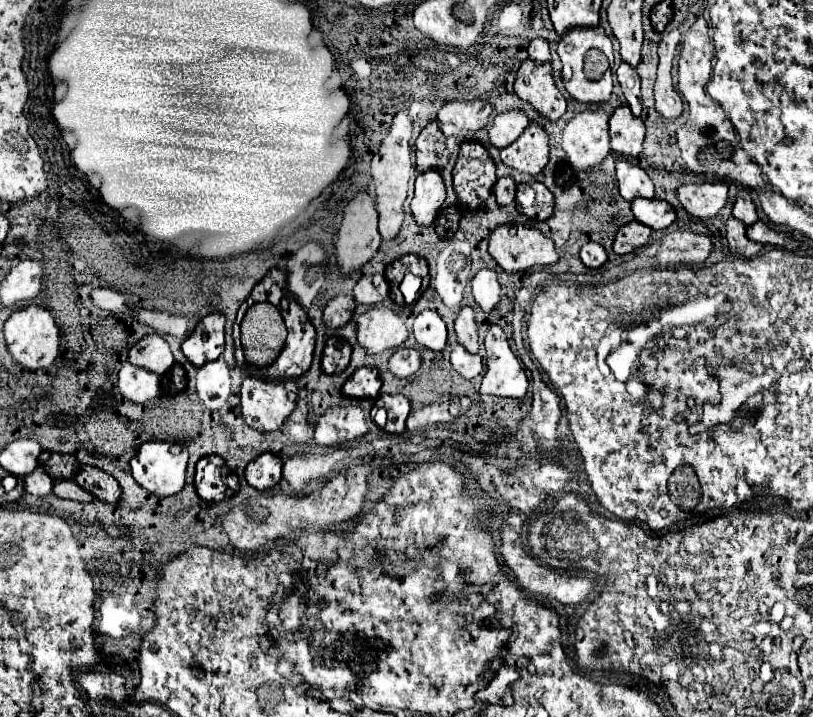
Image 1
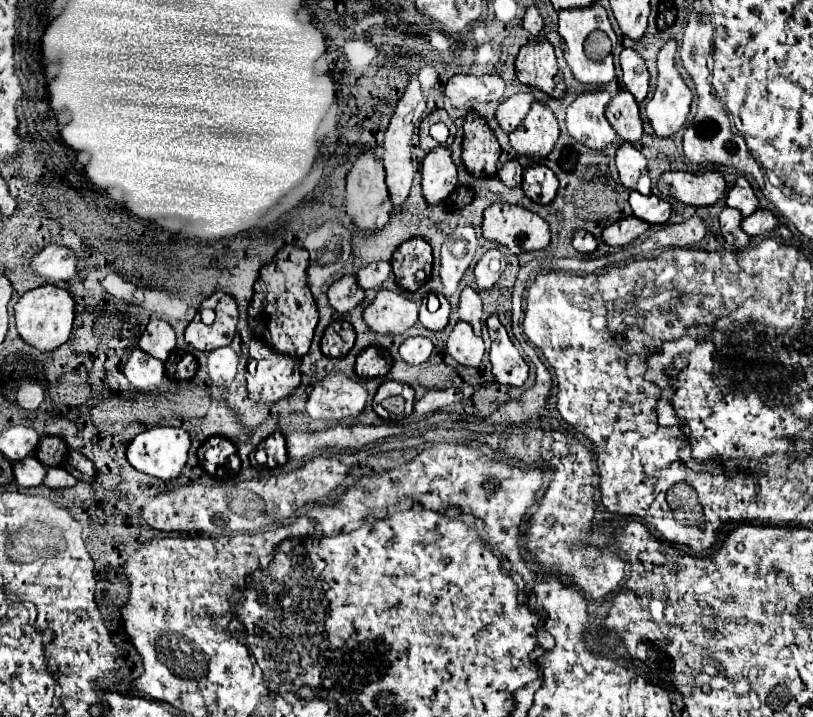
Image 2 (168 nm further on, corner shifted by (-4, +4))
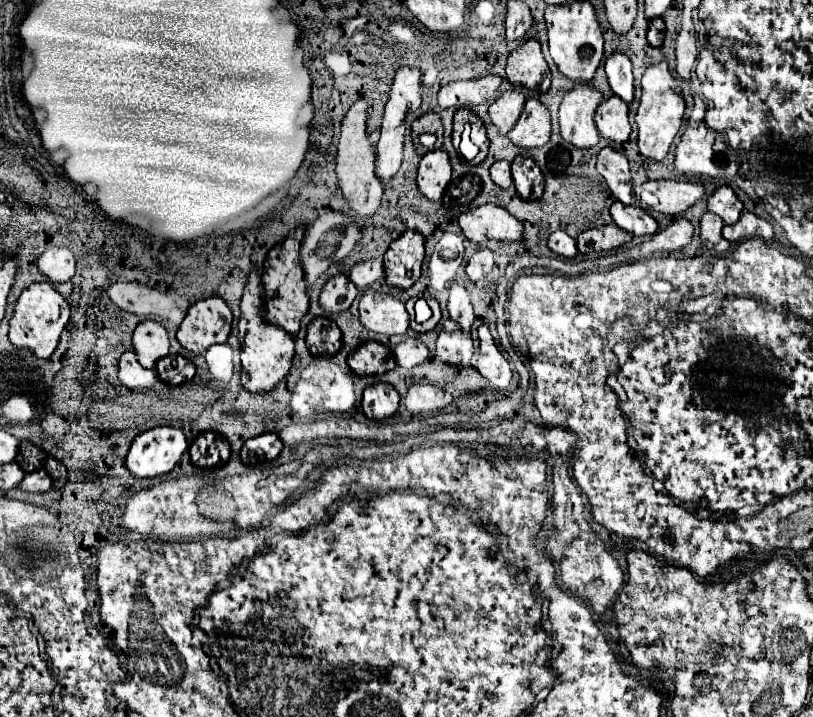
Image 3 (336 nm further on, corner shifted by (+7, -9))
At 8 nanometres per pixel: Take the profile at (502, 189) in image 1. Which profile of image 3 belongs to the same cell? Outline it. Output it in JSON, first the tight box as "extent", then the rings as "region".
{"extent":[491,161,513,189],"region":[[[497,161],[493,163],[491,167],[491,179],[497,187],[501,189],[507,189],[511,183],[513,183],[513,177],[511,177],[511,165],[507,161]]]}

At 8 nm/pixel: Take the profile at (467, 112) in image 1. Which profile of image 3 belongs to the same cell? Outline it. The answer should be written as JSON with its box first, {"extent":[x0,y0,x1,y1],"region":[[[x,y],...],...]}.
{"extent":[439,75,501,107],"region":[[[489,75],[471,81],[453,81],[443,85],[439,91],[439,107],[475,107],[485,101],[493,101],[497,97],[497,89],[501,85],[501,77]]]}

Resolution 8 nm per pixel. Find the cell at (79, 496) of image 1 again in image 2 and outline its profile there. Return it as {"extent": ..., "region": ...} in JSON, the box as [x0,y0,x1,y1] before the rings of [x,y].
{"extent":[44,468,78,488],"region":[[[48,468],[46,470],[46,478],[44,484],[48,488],[68,488],[74,486],[78,480],[74,480],[74,476],[70,476],[64,468]]]}

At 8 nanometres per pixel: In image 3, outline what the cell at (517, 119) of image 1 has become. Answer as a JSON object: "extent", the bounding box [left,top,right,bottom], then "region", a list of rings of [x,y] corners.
{"extent":[489,91,525,135],"region":[[[507,91],[499,99],[495,99],[489,107],[491,123],[497,127],[501,135],[507,135],[517,123],[525,105],[525,95],[521,91]]]}

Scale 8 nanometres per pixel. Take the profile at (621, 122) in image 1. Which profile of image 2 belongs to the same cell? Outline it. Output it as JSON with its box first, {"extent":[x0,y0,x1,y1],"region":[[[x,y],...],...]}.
{"extent":[606,90,642,144],"region":[[[628,90],[618,92],[610,100],[606,108],[606,118],[620,136],[620,140],[634,144],[642,138],[642,120],[638,114],[638,102]]]}

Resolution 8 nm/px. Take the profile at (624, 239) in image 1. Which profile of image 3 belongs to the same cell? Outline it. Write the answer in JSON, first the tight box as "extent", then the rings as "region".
{"extent":[577,225,633,253],"region":[[[605,225],[601,229],[585,231],[577,237],[577,249],[581,253],[593,253],[593,251],[611,251],[619,249],[621,245],[629,243],[633,239],[631,233],[619,229],[617,225]]]}

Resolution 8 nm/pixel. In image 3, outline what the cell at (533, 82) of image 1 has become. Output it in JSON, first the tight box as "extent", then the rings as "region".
{"extent":[507,39,549,91],"region":[[[527,39],[507,59],[507,79],[515,87],[537,91],[541,81],[547,75],[549,75],[549,67],[547,67],[541,47],[535,39]]]}

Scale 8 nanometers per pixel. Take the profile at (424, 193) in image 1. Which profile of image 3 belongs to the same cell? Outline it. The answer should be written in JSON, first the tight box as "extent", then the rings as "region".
{"extent":[417,151,451,201],"region":[[[429,151],[423,155],[417,173],[417,187],[429,201],[439,201],[451,181],[451,163],[447,151]]]}

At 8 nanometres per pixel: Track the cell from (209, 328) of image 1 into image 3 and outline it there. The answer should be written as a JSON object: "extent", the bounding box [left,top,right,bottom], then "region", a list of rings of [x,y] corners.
{"extent":[177,297,231,353],"region":[[[209,297],[189,307],[179,331],[177,341],[193,353],[205,353],[209,345],[225,343],[231,331],[231,309],[221,297]]]}

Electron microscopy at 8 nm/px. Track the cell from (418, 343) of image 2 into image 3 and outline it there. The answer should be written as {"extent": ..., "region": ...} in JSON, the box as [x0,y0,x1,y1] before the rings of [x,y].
{"extent":[393,339,429,369],"region":[[[407,339],[407,341],[401,341],[401,343],[395,345],[393,355],[395,355],[397,365],[401,365],[405,369],[413,369],[413,367],[417,367],[419,363],[423,363],[427,359],[429,351],[421,341]]]}

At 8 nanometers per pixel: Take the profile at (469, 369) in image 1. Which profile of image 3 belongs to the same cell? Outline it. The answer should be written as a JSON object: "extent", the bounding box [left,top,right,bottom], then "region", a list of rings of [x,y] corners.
{"extent":[437,319,473,363],"region":[[[447,319],[437,337],[437,357],[449,363],[469,363],[473,357],[473,341],[455,321]]]}

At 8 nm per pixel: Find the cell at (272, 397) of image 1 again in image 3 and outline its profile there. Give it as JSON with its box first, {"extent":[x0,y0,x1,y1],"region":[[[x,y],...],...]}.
{"extent":[239,273,295,393],"region":[[[259,273],[249,275],[249,285],[241,301],[241,319],[239,319],[239,343],[241,343],[241,385],[251,393],[269,393],[273,391],[283,377],[289,373],[295,357],[293,337],[283,329],[271,325],[263,317],[263,297]]]}

